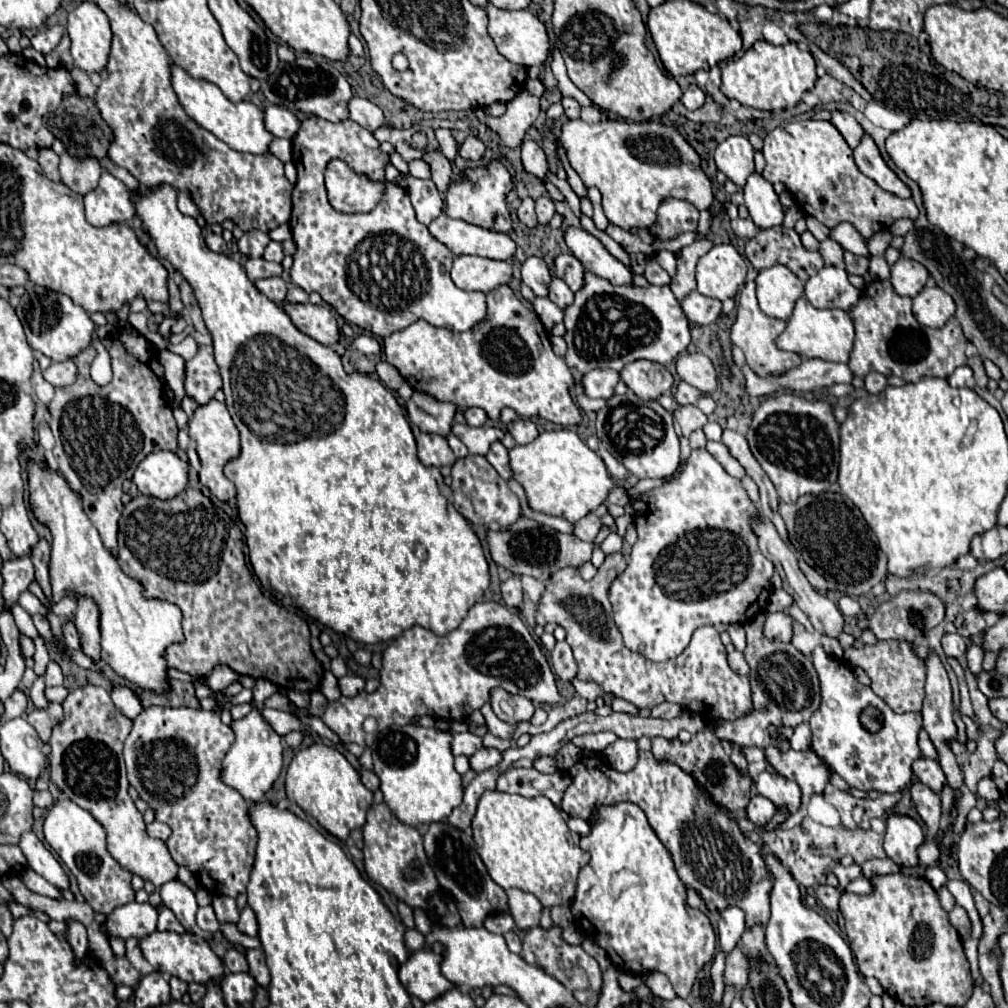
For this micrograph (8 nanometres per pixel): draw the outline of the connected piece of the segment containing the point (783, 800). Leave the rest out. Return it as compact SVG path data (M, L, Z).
M762 771L756 781L756 791L770 799L776 809L786 809L788 813L796 813L798 807L800 807L800 801L802 801L802 791L798 787L798 783L778 775L778 773L768 773L768 771Z

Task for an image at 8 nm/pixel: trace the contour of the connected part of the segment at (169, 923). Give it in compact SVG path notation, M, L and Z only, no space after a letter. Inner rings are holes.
M162 907L160 913L158 913L158 931L176 931L176 933L184 933L186 929L178 923L176 915L174 915L170 909Z

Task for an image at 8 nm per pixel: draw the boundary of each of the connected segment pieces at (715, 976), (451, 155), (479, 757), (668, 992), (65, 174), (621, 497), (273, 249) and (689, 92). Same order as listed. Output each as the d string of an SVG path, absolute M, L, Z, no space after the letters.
M718 951L714 955L712 967L710 967L710 981L714 987L714 993L712 993L714 1003L718 1003L722 999L722 993L724 993L724 961L726 961L726 955L722 951Z
M434 129L434 135L436 136L442 153L450 161L453 162L458 154L458 142L454 139L450 129Z
M482 747L480 751L476 751L476 753L470 757L470 767L472 767L476 773L482 773L482 771L498 765L500 759L502 759L502 753L500 753L500 751Z
M652 971L652 973L644 975L642 981L656 997L662 997L662 999L674 999L676 997L676 993L674 993L670 981L666 979L666 975L662 975L658 971Z
M68 151L60 155L62 183L80 195L86 195L92 189L96 189L100 173L102 173L102 167L98 159L76 159L68 155Z
M616 485L610 493L608 493L608 499L606 499L608 503L618 503L618 505L626 505L626 501L628 501L628 495L626 495L626 489L622 487L622 485Z
M270 241L266 251L264 251L264 259L266 261L274 261L274 263L282 263L284 259L284 253L282 253L282 245L276 243L276 241Z
M690 85L690 87L684 91L684 95L682 95L682 103L684 103L684 107L690 109L690 111L702 107L705 103L705 99L706 95L698 85Z

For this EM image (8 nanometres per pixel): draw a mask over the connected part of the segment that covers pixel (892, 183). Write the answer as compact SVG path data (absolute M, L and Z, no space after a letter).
M864 135L860 139L860 145L854 149L854 161L856 167L870 179L874 179L882 189L898 195L898 197L910 197L910 189L896 177L896 173L884 163L876 143L870 139L870 135Z

